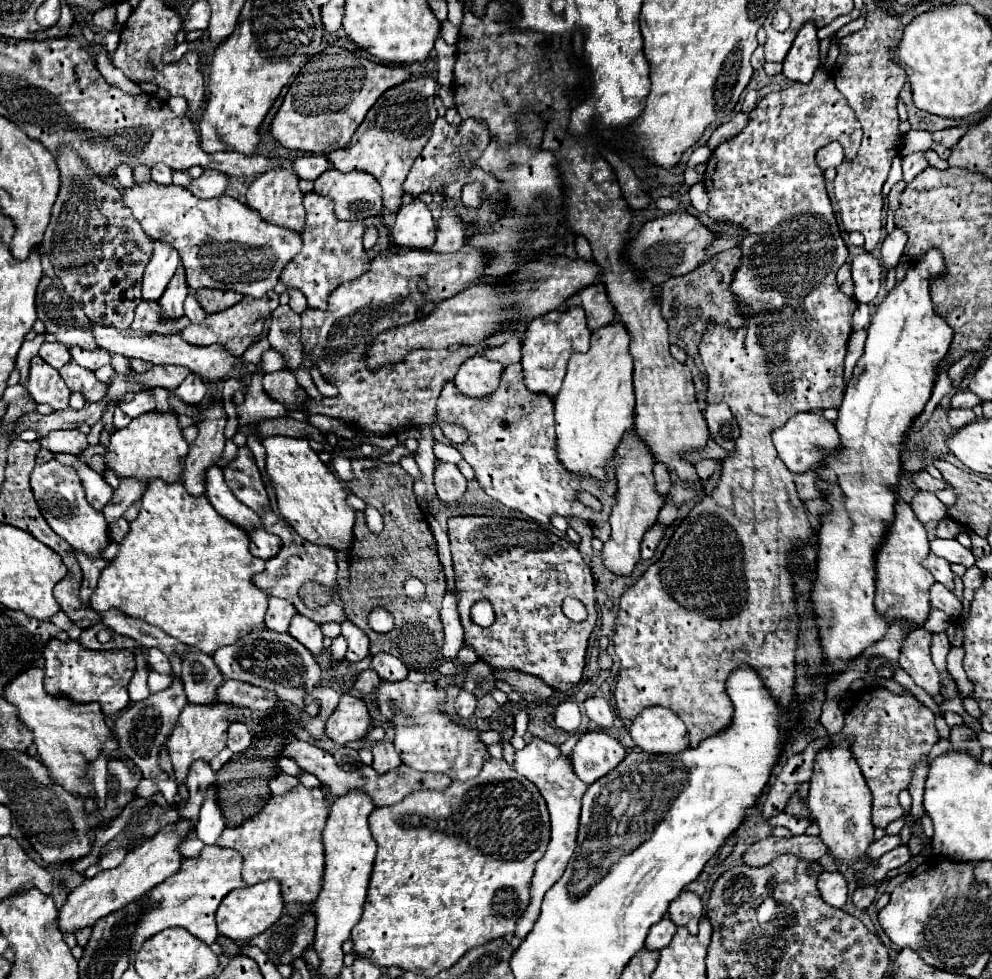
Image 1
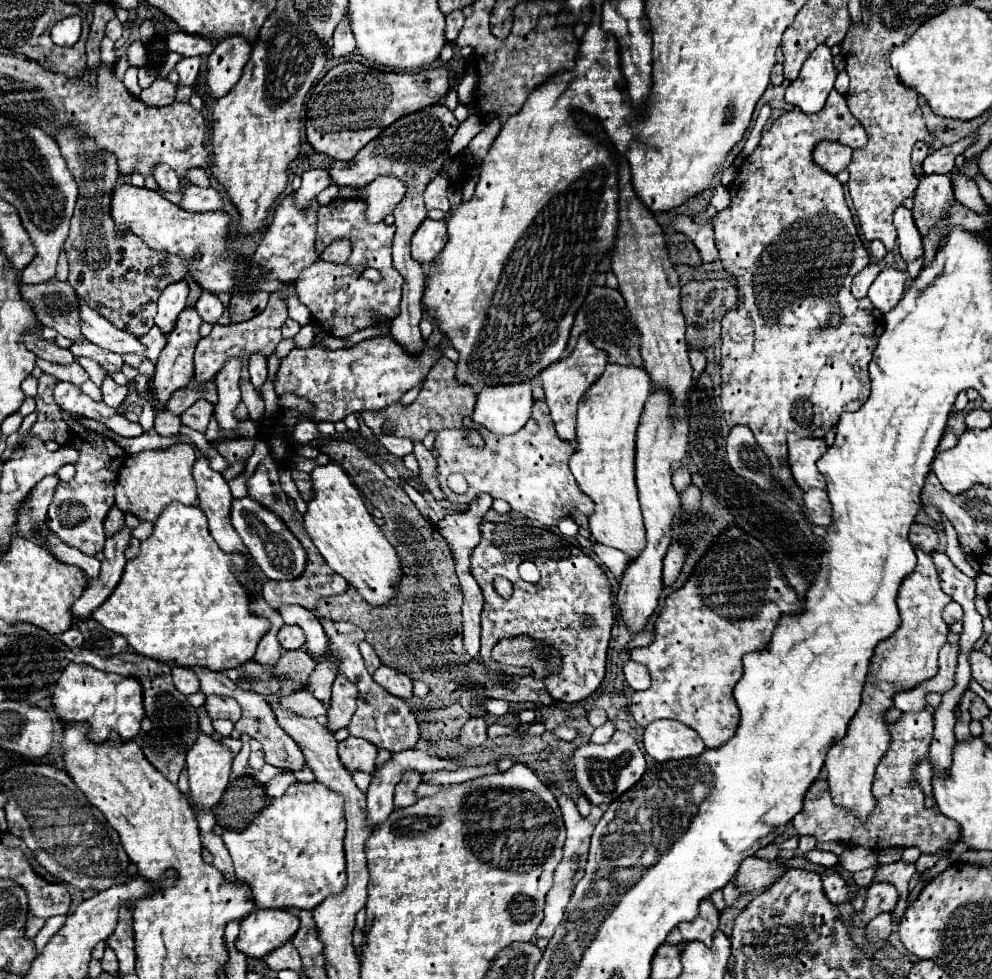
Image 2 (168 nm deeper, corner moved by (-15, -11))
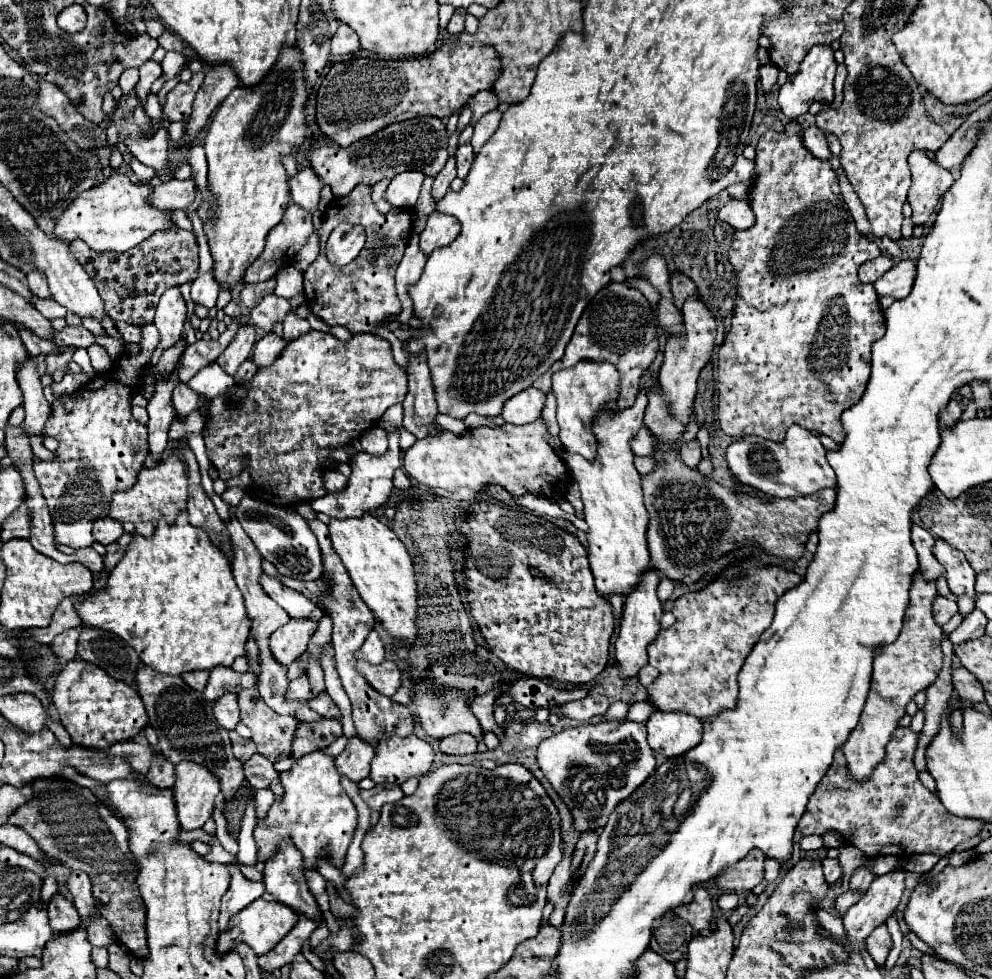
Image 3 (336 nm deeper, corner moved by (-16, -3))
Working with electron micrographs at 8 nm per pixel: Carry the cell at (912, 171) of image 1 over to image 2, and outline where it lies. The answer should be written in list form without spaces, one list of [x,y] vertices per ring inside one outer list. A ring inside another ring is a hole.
[[[975,132],[951,146],[943,146],[941,150],[931,152],[923,162],[923,172],[925,174],[949,174],[955,168],[955,158],[961,156],[971,144],[975,144]]]

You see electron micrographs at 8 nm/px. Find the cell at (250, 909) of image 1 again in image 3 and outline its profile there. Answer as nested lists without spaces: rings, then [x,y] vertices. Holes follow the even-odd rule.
[[[258,898],[252,904],[248,904],[242,912],[238,912],[236,916],[230,918],[228,932],[222,932],[218,938],[218,950],[228,952],[228,950],[232,950],[234,942],[248,942],[256,954],[270,952],[294,928],[296,922],[298,922],[298,914],[292,912],[292,908],[288,908],[280,902],[268,902],[268,900]]]

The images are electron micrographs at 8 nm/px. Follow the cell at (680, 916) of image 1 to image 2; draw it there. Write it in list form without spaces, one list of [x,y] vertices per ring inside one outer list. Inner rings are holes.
[[[705,898],[701,908],[699,908],[699,916],[695,920],[691,920],[691,922],[679,924],[677,928],[681,930],[681,934],[683,934],[683,938],[687,942],[699,940],[699,942],[711,946],[713,932],[717,930],[717,926],[719,926],[719,912],[713,906],[713,902],[709,898]]]

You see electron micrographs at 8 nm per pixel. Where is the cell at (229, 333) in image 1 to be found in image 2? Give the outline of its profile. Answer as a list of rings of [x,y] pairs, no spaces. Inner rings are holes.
[[[271,294],[267,308],[259,316],[255,316],[253,320],[247,320],[247,322],[241,322],[241,324],[227,324],[227,326],[215,324],[213,330],[211,330],[211,334],[205,336],[205,338],[201,338],[197,342],[197,348],[195,348],[195,372],[193,372],[195,380],[197,382],[209,382],[209,380],[213,380],[215,374],[219,372],[219,368],[229,358],[247,358],[253,352],[263,352],[265,356],[273,354],[275,346],[283,338],[281,336],[281,324],[285,320],[287,320],[287,308],[285,308],[285,304],[279,300],[277,294]]]

